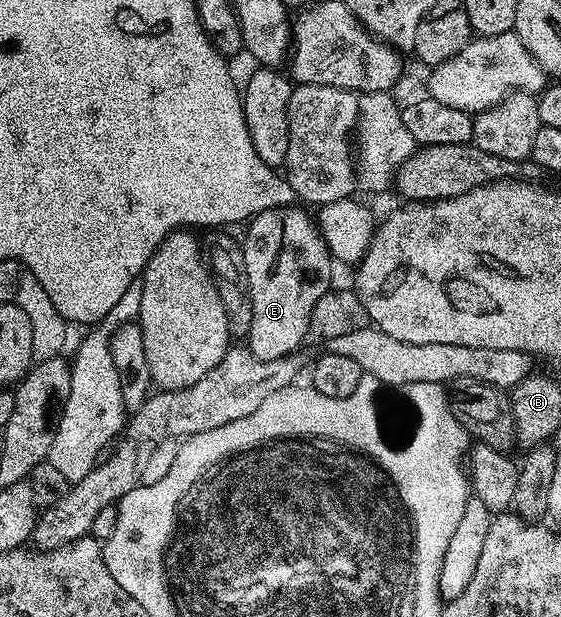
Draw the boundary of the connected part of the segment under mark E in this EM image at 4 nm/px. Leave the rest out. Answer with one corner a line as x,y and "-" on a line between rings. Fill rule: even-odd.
290,204
279,208
267,208
249,219
244,227
243,260
246,262
249,300
251,302
251,326
247,335
247,348
259,360
274,362
302,349
305,337
310,337
309,321
319,298
331,289
335,261
320,234
314,215
300,205

